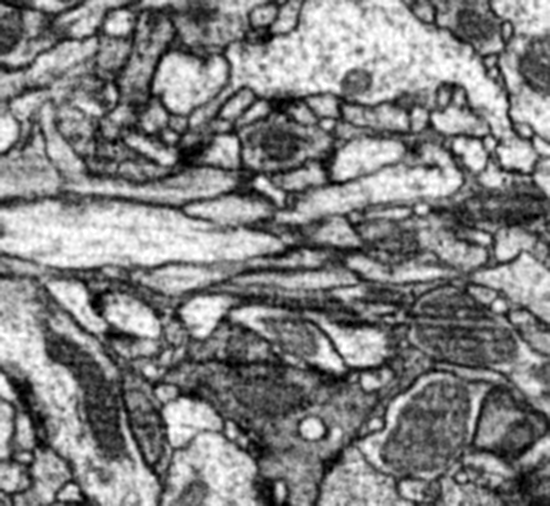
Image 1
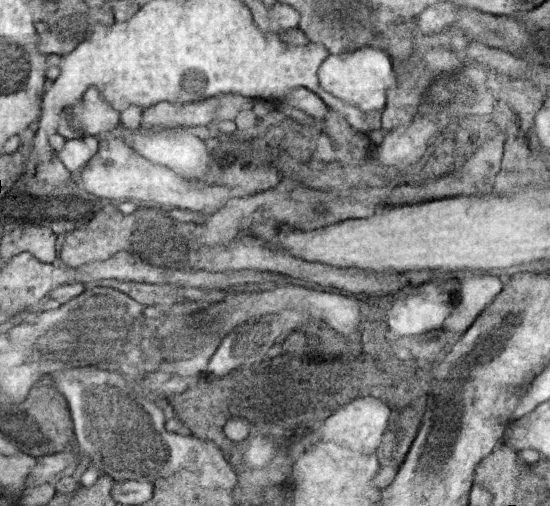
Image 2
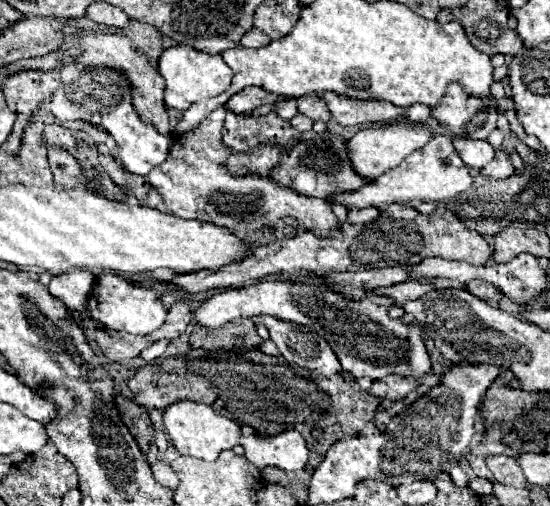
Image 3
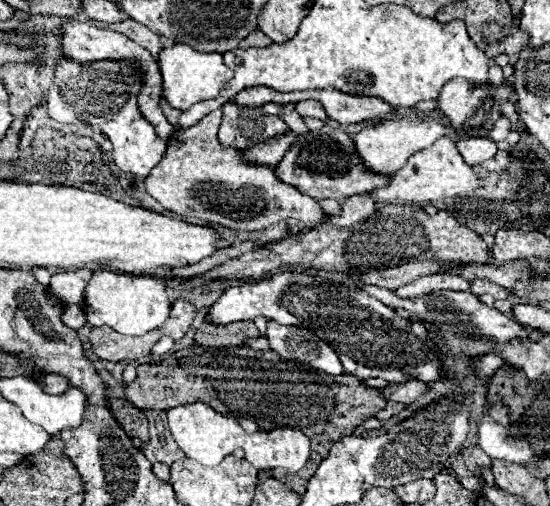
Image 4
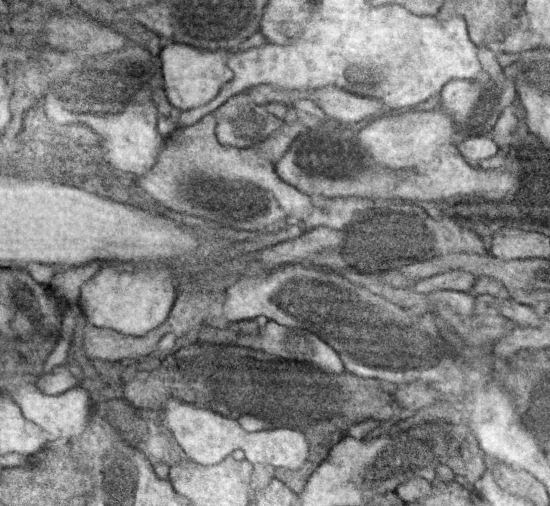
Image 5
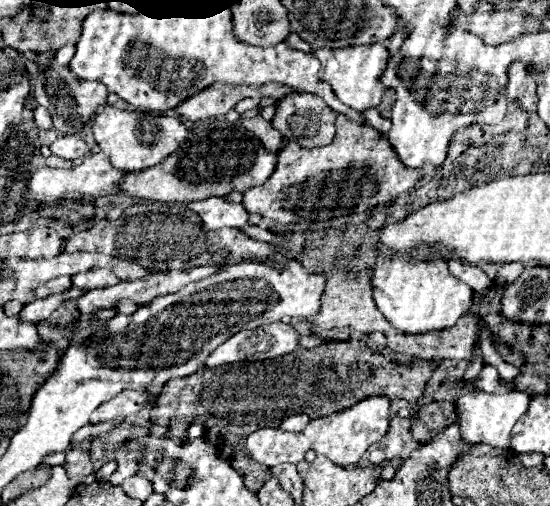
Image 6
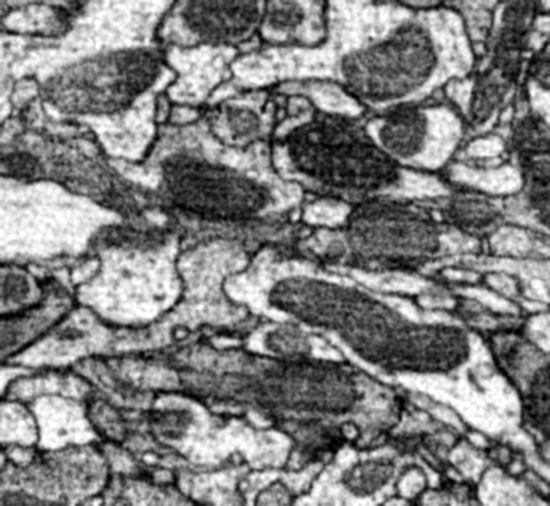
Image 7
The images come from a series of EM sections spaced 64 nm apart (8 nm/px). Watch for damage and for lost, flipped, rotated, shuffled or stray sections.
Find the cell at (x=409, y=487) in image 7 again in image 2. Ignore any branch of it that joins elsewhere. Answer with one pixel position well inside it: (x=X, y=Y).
(x=134, y=493)

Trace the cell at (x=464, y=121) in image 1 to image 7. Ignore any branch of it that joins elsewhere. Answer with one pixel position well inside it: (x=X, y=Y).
(x=478, y=100)

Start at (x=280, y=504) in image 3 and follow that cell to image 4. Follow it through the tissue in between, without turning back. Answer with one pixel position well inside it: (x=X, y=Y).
(x=273, y=501)

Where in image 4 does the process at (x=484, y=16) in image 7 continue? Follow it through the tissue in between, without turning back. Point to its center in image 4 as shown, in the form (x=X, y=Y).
(x=487, y=16)

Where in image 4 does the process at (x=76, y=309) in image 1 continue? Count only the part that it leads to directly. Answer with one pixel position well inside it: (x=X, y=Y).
(x=69, y=287)

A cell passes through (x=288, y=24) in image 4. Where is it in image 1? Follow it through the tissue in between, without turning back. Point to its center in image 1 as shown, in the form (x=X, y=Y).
(x=262, y=17)

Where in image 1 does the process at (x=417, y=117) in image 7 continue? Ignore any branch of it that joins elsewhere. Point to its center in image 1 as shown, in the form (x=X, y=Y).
(x=362, y=156)

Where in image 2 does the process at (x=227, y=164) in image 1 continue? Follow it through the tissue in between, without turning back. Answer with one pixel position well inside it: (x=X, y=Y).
(x=324, y=152)

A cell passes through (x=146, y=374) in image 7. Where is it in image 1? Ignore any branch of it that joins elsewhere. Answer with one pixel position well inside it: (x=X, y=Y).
(x=244, y=394)

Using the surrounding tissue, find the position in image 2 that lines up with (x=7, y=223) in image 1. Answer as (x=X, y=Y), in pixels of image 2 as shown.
(x=542, y=223)

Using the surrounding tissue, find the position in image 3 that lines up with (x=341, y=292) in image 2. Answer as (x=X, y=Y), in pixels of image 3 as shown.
(x=208, y=292)

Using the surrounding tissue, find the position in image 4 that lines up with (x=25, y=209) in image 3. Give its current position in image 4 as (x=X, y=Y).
(x=25, y=209)

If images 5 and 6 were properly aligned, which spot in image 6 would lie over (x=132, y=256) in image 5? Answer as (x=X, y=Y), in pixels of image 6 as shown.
(x=417, y=256)

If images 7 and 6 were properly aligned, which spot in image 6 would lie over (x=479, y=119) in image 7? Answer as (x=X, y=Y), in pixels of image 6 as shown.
(x=70, y=119)

